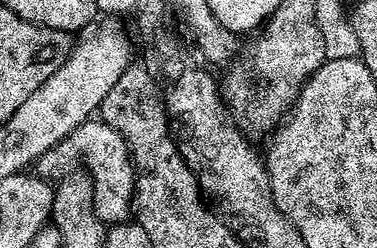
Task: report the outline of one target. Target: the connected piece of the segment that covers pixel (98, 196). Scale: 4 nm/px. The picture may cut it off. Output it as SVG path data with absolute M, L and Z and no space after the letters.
M90 119L77 127L72 133L58 142L53 148L45 151L37 162L38 176L47 179L62 179L72 172L71 161L79 161L83 157L86 172L95 188L95 213L105 223L123 223L132 216L133 198L135 196L135 167L131 164L131 152L127 149L127 139L117 129L109 127L101 119Z

